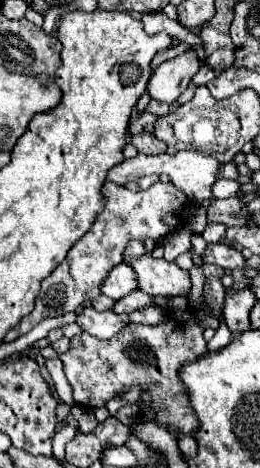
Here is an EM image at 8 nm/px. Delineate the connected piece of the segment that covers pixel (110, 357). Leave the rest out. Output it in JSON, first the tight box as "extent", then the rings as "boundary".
{"extent":[59,278,225,436],"boundary":[[[205,278],[203,304],[171,310],[167,312],[169,320],[157,326],[127,324],[125,330],[121,330],[111,340],[97,340],[87,332],[73,336],[71,348],[65,354],[59,354],[59,358],[63,362],[65,376],[73,388],[75,404],[85,408],[101,408],[105,406],[107,400],[113,398],[113,394],[123,392],[127,386],[139,384],[143,388],[149,388],[141,404],[151,404],[155,408],[157,422],[165,424],[175,436],[177,432],[193,436],[199,422],[191,412],[185,386],[179,380],[179,366],[207,354],[203,328],[199,326],[199,320],[205,318],[207,314],[219,316],[223,312],[223,298],[225,298],[225,288],[221,280]]]}

